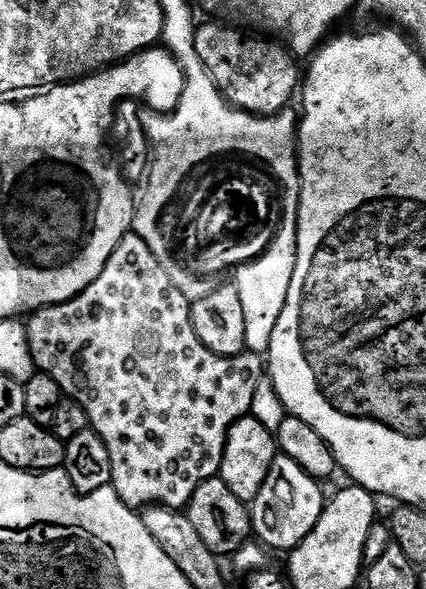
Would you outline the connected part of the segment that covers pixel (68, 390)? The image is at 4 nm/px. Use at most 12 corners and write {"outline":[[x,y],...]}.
{"outline":[[137,232],[32,311],[113,491],[184,511],[263,358],[199,340]]}

